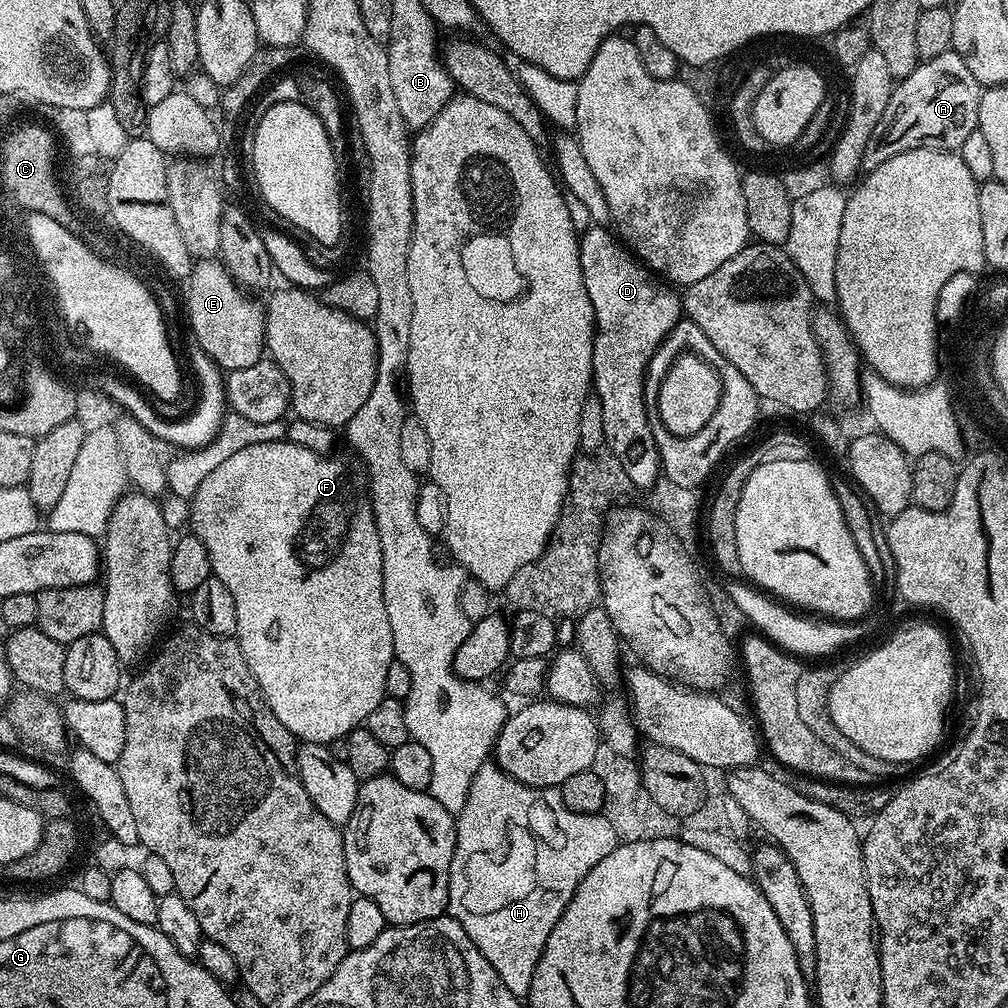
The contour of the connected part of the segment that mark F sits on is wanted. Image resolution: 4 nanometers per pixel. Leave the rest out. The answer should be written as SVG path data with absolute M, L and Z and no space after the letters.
M287 438L262 442L254 446L246 446L246 450L238 450L238 454L230 454L230 458L226 458L226 462L222 462L222 466L218 466L212 473L206 474L206 478L202 478L195 496L191 497L190 500L190 504L192 504L191 531L202 542L206 554L210 554L212 575L219 578L222 586L226 586L226 590L230 590L231 596L234 597L234 610L238 610L238 626L236 627L234 636L240 642L240 649L246 658L246 666L250 670L252 677L256 680L256 685L259 686L260 692L264 695L264 700L270 706L274 718L278 718L278 722L282 722L282 726L286 726L286 730L293 738L306 744L330 745L333 742L340 742L347 737L353 728L363 725L367 721L369 714L374 711L374 706L378 706L378 702L386 699L384 694L386 690L386 670L394 663L394 634L390 634L390 618L386 618L386 602L382 594L382 548L380 546L380 539L378 538L378 526L374 522L372 498L368 495L368 477L364 461L359 458L353 458L351 455L348 455L349 457L334 455L320 455L300 445L292 444Z

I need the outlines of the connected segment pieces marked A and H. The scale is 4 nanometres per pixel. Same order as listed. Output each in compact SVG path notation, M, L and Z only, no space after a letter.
M945 54L917 64L916 69L907 78L893 87L890 102L886 102L886 111L882 114L882 118L878 118L878 126L874 126L870 142L866 142L864 168L868 170L877 168L882 166L882 162L898 154L925 146L941 150L959 150L969 134L977 131L981 91L982 86L976 81L974 74L970 74L970 66L966 66L966 62L962 62L960 56Z
M486 762L476 771L470 782L470 790L466 794L466 806L462 806L462 810L455 817L455 822L456 845L450 866L447 915L457 920L466 930L466 934L474 942L477 950L486 958L486 962L490 962L490 966L494 966L498 978L502 978L507 990L510 990L510 993L516 997L527 997L530 982L534 978L534 970L538 966L538 962L542 958L542 950L546 946L546 938L550 938L550 930L554 930L558 918L562 918L562 914L566 910L570 898L574 898L574 890L578 890L582 878L586 878L586 874L590 874L590 870L594 870L594 866L598 866L598 862L602 862L602 858L606 858L606 854L615 850L618 841L614 826L610 826L610 822L602 814L587 816L570 810L562 802L557 789L526 786L510 774L506 774L495 762Z

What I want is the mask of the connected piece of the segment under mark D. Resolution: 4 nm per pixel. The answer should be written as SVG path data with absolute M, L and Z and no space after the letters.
M591 226L578 236L582 282L586 282L586 294L590 294L594 321L592 388L602 402L608 438L626 476L634 476L635 464L640 475L652 476L662 467L652 424L648 420L650 405L644 401L644 378L649 358L682 319L682 300L608 231L607 227Z

